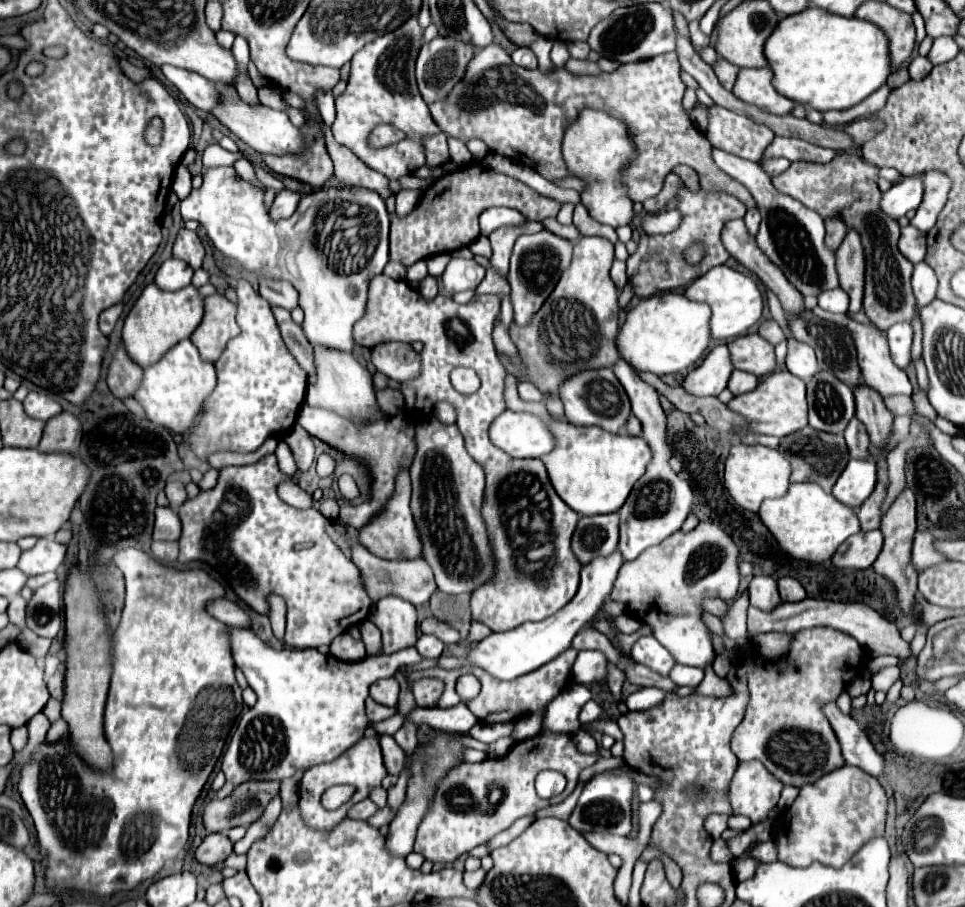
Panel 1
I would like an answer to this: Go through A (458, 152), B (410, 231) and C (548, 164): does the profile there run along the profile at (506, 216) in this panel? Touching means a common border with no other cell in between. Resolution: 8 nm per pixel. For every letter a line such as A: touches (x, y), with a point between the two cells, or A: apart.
A: apart
B: touches (499, 205)
C: apart

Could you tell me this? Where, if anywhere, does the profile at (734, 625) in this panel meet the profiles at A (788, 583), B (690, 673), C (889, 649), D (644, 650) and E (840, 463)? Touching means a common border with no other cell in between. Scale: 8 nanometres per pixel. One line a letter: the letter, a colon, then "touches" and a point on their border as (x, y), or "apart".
A: apart
B: apart
C: touches (746, 622)
D: apart
E: apart

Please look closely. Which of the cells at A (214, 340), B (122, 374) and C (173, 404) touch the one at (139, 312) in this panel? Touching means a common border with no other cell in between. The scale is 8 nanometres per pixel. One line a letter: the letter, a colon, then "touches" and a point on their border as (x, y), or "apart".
A: touches (201, 319)
B: touches (130, 357)
C: touches (165, 352)

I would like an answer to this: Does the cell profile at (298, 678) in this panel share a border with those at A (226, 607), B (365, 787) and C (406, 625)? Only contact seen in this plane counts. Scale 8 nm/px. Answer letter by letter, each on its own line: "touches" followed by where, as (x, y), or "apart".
A: touches (241, 626)
B: touches (334, 757)
C: touches (398, 651)

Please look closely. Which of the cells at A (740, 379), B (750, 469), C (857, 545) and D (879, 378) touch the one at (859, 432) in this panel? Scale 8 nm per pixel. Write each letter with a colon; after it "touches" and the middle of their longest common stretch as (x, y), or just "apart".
A: apart
B: apart
C: apart
D: apart

